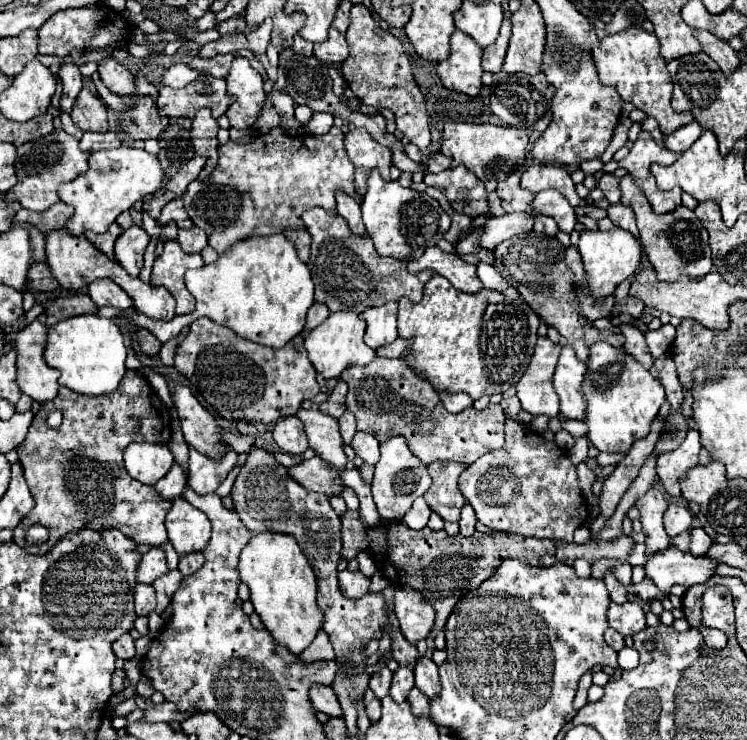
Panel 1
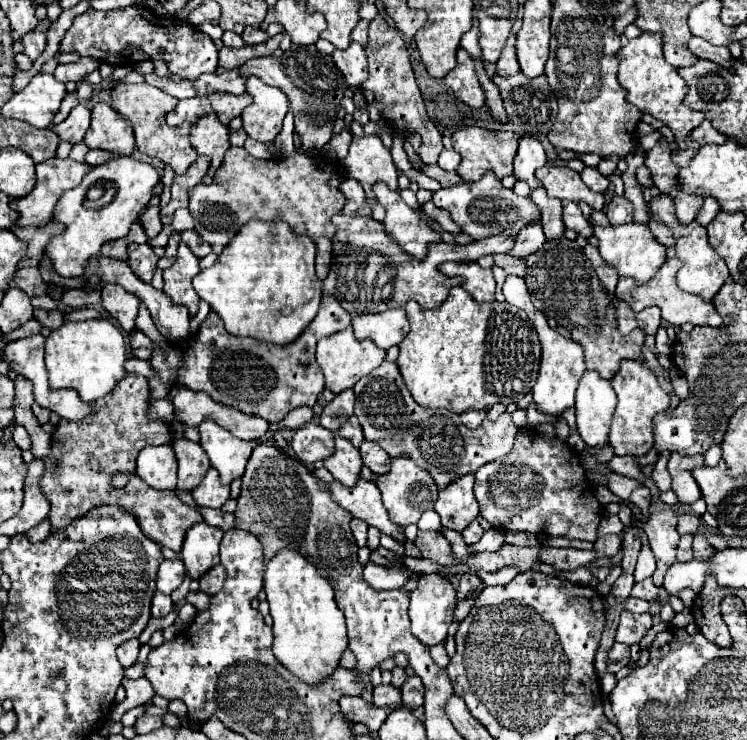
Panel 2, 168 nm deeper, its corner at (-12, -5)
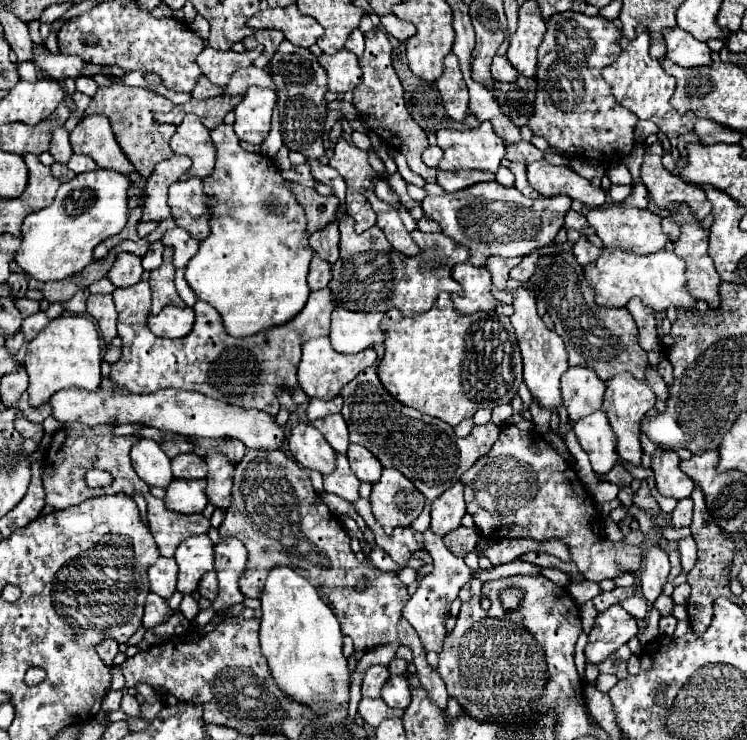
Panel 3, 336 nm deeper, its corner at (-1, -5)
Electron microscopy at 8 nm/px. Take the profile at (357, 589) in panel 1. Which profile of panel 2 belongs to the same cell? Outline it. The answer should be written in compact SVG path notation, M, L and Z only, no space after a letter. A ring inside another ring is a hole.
M368 562L364 566L362 578L374 590L392 590L392 588L402 588L410 576L412 574L406 568L384 568L384 566Z

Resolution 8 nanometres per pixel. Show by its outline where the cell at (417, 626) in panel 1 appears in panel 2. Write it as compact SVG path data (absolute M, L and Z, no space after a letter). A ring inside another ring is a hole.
M442 574L418 578L418 586L410 592L412 634L424 644L434 646L446 640L448 626L456 608L456 592Z

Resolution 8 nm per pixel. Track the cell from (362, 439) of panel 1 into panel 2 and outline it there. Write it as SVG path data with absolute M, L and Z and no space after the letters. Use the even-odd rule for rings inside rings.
M362 442L360 454L364 464L374 472L374 474L386 474L390 470L390 456L386 454L384 448L380 448L376 442Z

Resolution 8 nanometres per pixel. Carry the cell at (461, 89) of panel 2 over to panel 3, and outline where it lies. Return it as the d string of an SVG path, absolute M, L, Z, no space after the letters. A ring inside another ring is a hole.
M453 52L445 58L445 72L437 80L437 90L441 92L441 100L443 100L443 106L449 114L449 118L463 120L465 112L467 112L469 96L467 96L465 80L459 70L457 56Z

